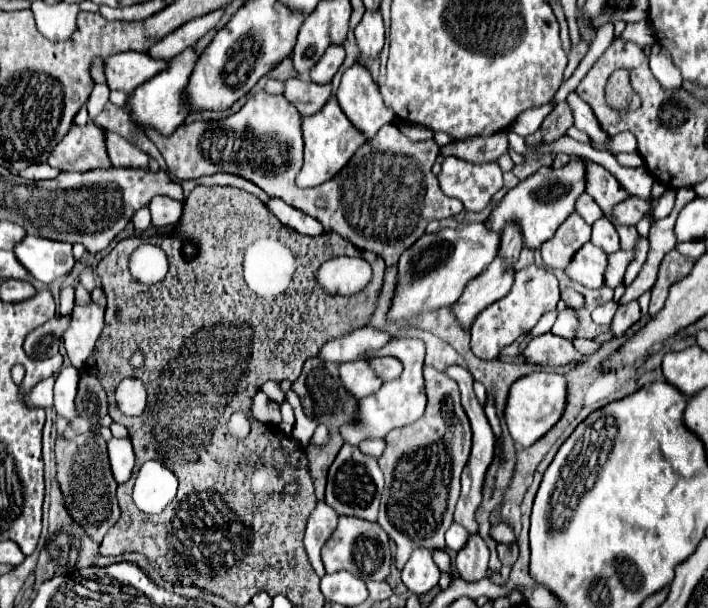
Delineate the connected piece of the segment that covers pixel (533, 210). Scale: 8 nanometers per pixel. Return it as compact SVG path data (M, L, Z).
M571 158L571 162L559 170L543 166L505 194L505 198L493 210L489 224L495 232L503 232L509 220L519 220L525 236L525 246L539 248L557 232L563 220L567 220L567 216L575 212L575 200L583 192L585 192L585 162L581 162L579 158Z

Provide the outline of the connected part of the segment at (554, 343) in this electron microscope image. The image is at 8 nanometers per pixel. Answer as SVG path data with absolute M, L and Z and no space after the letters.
M551 332L533 338L523 350L523 358L525 364L539 364L539 366L565 366L584 360L571 342L559 336L551 336Z

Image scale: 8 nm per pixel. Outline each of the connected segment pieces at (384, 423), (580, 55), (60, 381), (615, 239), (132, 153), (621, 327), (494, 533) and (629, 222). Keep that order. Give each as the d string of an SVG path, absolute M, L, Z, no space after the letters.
M397 338L397 340L391 340L380 350L367 352L363 359L368 361L373 357L390 355L403 362L403 372L393 382L385 382L375 394L359 400L358 420L341 426L341 436L351 446L357 446L367 438L383 438L393 428L413 424L425 412L427 398L425 398L425 386L423 386L423 358L425 358L423 340L419 340L419 338Z
M581 38L579 44L571 46L571 50L569 50L569 64L565 68L565 78L569 78L575 72L575 68L579 66L579 62L585 58L587 50L589 50L589 42L585 38Z
M73 366L63 368L55 378L55 412L67 420L77 416L75 412L75 396L77 396L77 382L83 373L82 369Z
M601 218L593 224L593 236L591 242L599 246L605 254L613 254L619 250L619 236L613 228L613 224L607 218Z
M105 130L107 134L107 152L109 152L109 160L113 166L123 166L123 168L131 168L131 166L141 166L147 168L149 166L149 156L139 150L137 146L133 146L129 140L125 140L123 136Z
M629 302L625 306L619 306L613 322L611 322L611 334L613 338L623 336L635 322L639 322L641 312L639 312L639 304L637 302Z
M497 522L491 526L489 530L489 536L495 544L513 544L515 542L515 534L513 534L513 528L505 522Z
M631 196L629 200L621 202L615 206L613 210L613 218L619 222L619 224L625 224L625 226L635 226L643 216L651 214L653 212L653 206L637 196Z

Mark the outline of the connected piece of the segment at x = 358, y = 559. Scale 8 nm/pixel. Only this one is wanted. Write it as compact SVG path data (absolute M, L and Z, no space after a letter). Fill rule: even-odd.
M339 516L339 526L331 534L331 538L323 546L323 564L327 574L337 570L347 570L355 578L367 580L385 580L391 570L391 550L389 550L389 536L377 522L367 522L359 518Z

